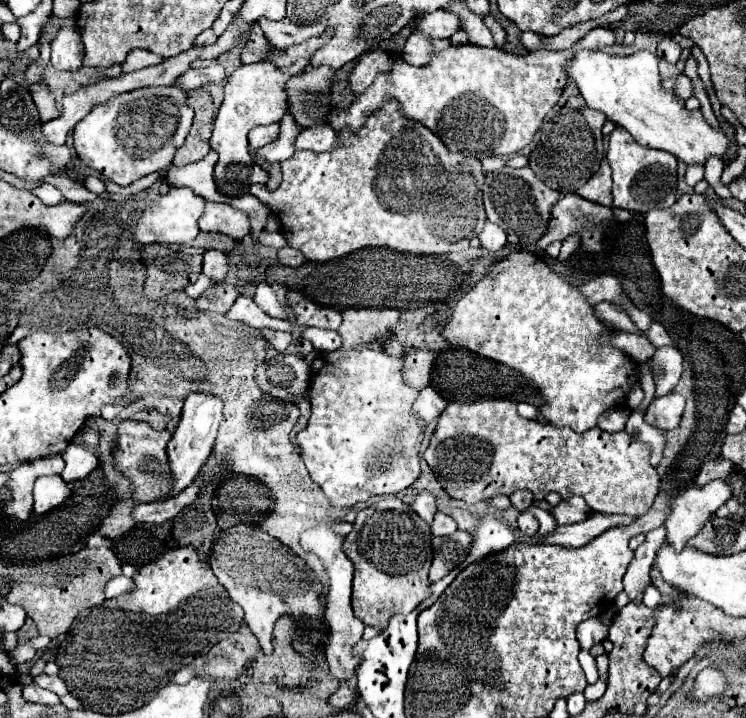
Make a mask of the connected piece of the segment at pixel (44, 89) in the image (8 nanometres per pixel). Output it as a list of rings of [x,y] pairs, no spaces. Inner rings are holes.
[[[32,84],[30,94],[32,94],[32,100],[38,108],[42,124],[60,116],[60,110],[56,108],[56,102],[54,102],[54,94],[50,92],[50,88],[46,84]]]

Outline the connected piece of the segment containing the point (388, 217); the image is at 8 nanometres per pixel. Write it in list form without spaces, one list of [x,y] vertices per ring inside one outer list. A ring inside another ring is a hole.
[[[390,102],[384,110],[374,112],[366,124],[368,126],[358,134],[348,130],[340,132],[338,138],[342,146],[332,152],[316,154],[310,150],[298,150],[292,158],[280,162],[282,184],[276,192],[268,192],[260,184],[248,188],[248,192],[276,212],[282,222],[280,232],[288,244],[314,262],[334,260],[372,246],[392,248],[410,256],[442,256],[466,248],[486,222],[480,192],[480,186],[484,184],[480,160],[450,152],[438,136],[426,126],[406,120],[396,104]]]

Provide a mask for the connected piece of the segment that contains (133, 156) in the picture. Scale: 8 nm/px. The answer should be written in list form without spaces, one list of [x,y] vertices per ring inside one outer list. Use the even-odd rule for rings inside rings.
[[[150,86],[116,94],[96,104],[74,126],[74,148],[78,158],[116,182],[128,186],[138,178],[160,172],[172,164],[176,150],[192,126],[194,112],[188,106],[188,92],[176,86]]]

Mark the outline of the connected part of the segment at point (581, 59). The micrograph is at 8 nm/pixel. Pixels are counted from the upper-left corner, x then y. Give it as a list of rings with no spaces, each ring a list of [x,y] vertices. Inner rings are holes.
[[[602,50],[576,52],[564,66],[568,80],[572,80],[580,96],[594,110],[600,110],[608,120],[624,126],[640,144],[648,148],[660,148],[686,164],[704,164],[708,156],[724,158],[730,140],[724,130],[714,130],[706,124],[700,112],[690,114],[684,104],[666,92],[658,78],[658,58],[648,50],[634,52],[630,56],[612,56]]]

